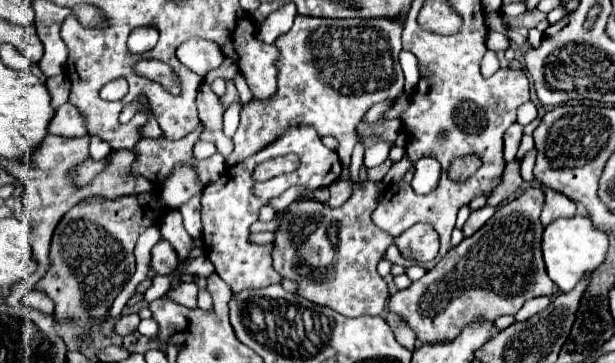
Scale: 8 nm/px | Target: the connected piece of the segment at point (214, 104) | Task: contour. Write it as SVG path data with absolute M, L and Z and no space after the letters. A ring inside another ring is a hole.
M202 84L196 96L196 106L198 106L198 116L202 122L202 134L200 140L216 144L218 152L222 156L228 156L232 150L232 140L222 132L222 116L224 116L224 104L222 100L214 94L210 84Z

